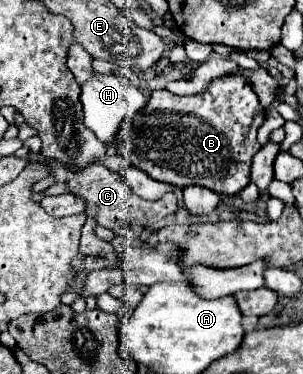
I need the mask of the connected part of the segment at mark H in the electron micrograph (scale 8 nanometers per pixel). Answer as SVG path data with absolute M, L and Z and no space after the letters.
M95 73L91 79L87 79L81 85L81 103L83 103L83 113L85 113L85 125L109 147L109 153L115 153L115 147L111 141L115 141L115 129L119 129L119 121L125 117L137 113L145 103L145 95L121 73L109 73L101 75Z

